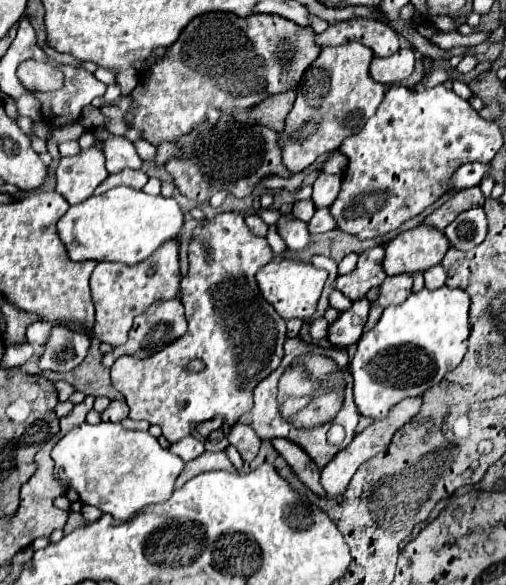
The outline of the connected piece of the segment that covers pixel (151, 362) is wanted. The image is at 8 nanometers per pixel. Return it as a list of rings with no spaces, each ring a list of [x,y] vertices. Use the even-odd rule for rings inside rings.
[[[238,212],[218,214],[212,222],[206,220],[196,228],[190,242],[190,270],[188,276],[182,278],[180,286],[180,300],[186,308],[188,332],[178,342],[172,342],[146,360],[122,356],[112,366],[112,384],[124,394],[132,420],[148,420],[150,424],[158,424],[162,428],[162,436],[174,444],[190,436],[198,424],[210,418],[218,416],[232,426],[244,412],[252,408],[254,386],[272,370],[276,370],[284,356],[286,322],[272,310],[262,294],[256,294],[254,280],[254,274],[262,268],[262,264],[268,264],[272,258],[274,252],[268,240],[264,236],[252,234],[244,222],[244,216]],[[206,246],[214,248],[214,260],[208,258]],[[194,358],[200,358],[206,364],[206,368],[198,374],[186,372],[186,364]]]

